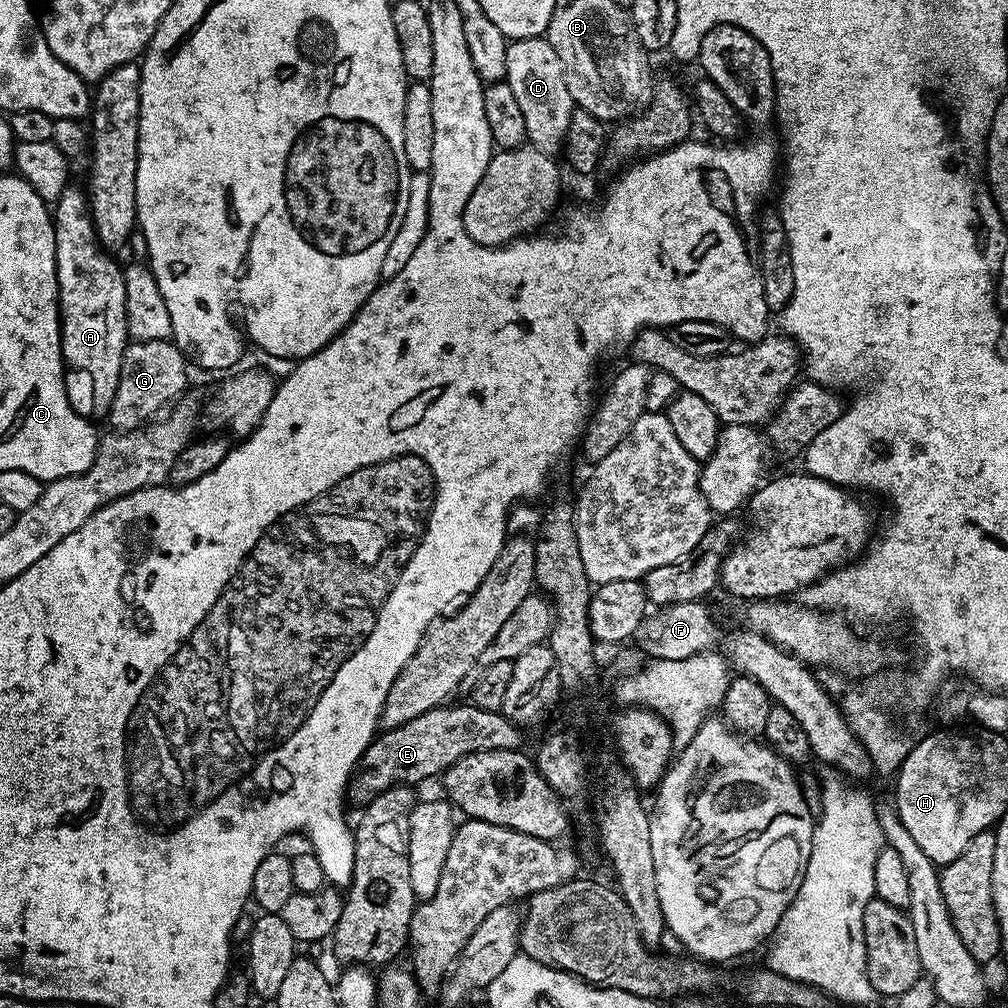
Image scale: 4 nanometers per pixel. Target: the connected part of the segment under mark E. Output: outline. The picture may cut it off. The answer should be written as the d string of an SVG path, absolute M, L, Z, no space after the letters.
M453 703L451 706L441 706L434 710L426 710L418 718L406 722L397 728L381 731L369 744L364 745L362 758L356 761L354 775L350 780L350 797L359 806L366 806L374 798L381 796L386 790L397 786L417 786L431 776L439 777L454 762L475 752L489 752L490 750L517 750L524 740L521 725L515 724L504 715L503 711L491 712L482 710L477 704Z

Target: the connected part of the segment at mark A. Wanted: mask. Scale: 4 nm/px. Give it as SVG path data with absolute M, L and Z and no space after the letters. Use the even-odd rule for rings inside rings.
M70 186L62 190L62 194L54 202L54 223L56 226L56 281L58 282L58 294L60 295L60 341L62 342L62 354L64 355L64 385L66 394L70 398L70 406L80 416L89 418L107 417L110 406L114 402L114 394L118 390L118 378L122 370L122 354L128 347L128 327L126 326L126 282L124 281L124 268L116 260L111 260L109 253L100 247L100 239L96 237L96 227L92 221L92 212L88 209L88 194L83 187Z

